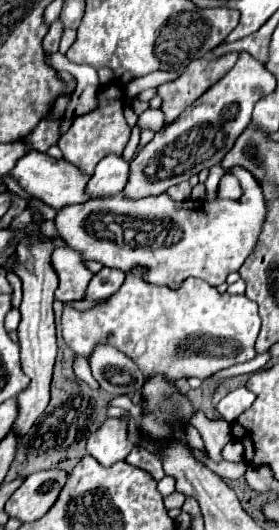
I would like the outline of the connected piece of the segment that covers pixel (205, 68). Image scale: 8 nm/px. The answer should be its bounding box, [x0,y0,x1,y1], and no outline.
[158,52,238,122]

